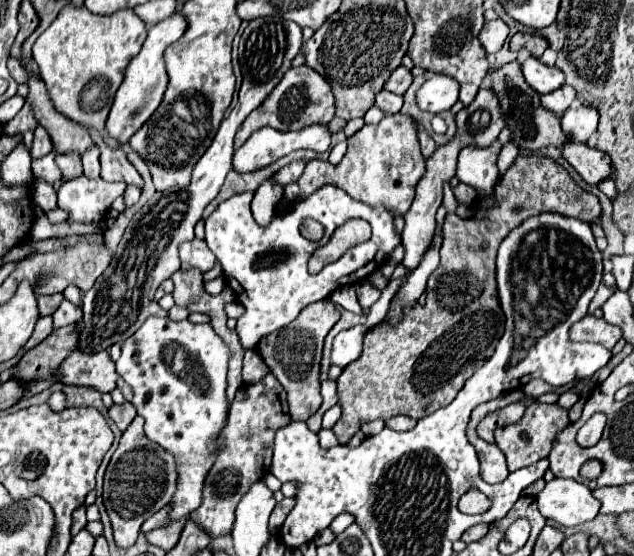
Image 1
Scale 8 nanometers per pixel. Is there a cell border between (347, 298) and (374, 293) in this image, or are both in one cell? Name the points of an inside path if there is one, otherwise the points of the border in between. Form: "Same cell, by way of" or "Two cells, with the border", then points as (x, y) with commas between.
Two cells, with the border (354, 286), (357, 292), (358, 301), (360, 302), (361, 308), (363, 308), (363, 311), (366, 312)

